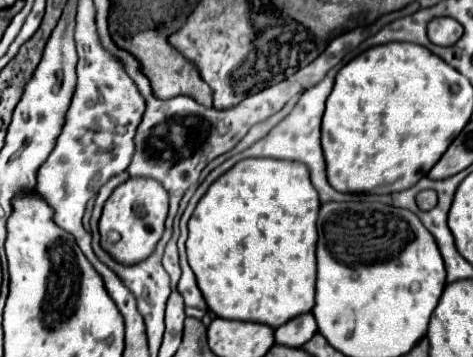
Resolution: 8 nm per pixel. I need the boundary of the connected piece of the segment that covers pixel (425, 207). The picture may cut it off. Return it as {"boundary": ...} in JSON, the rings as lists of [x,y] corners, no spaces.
{"boundary":[[[422,191],[418,197],[416,197],[416,203],[422,211],[430,211],[434,205],[436,205],[436,193],[434,191]]]}

